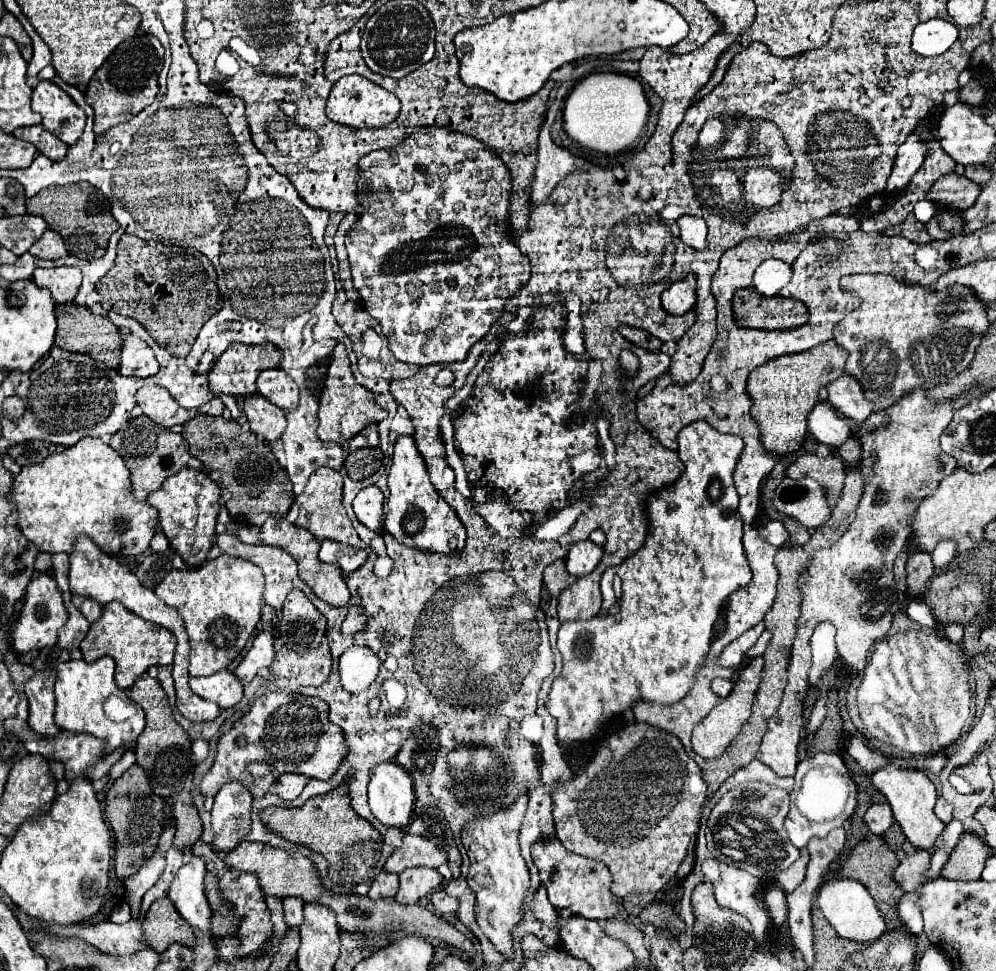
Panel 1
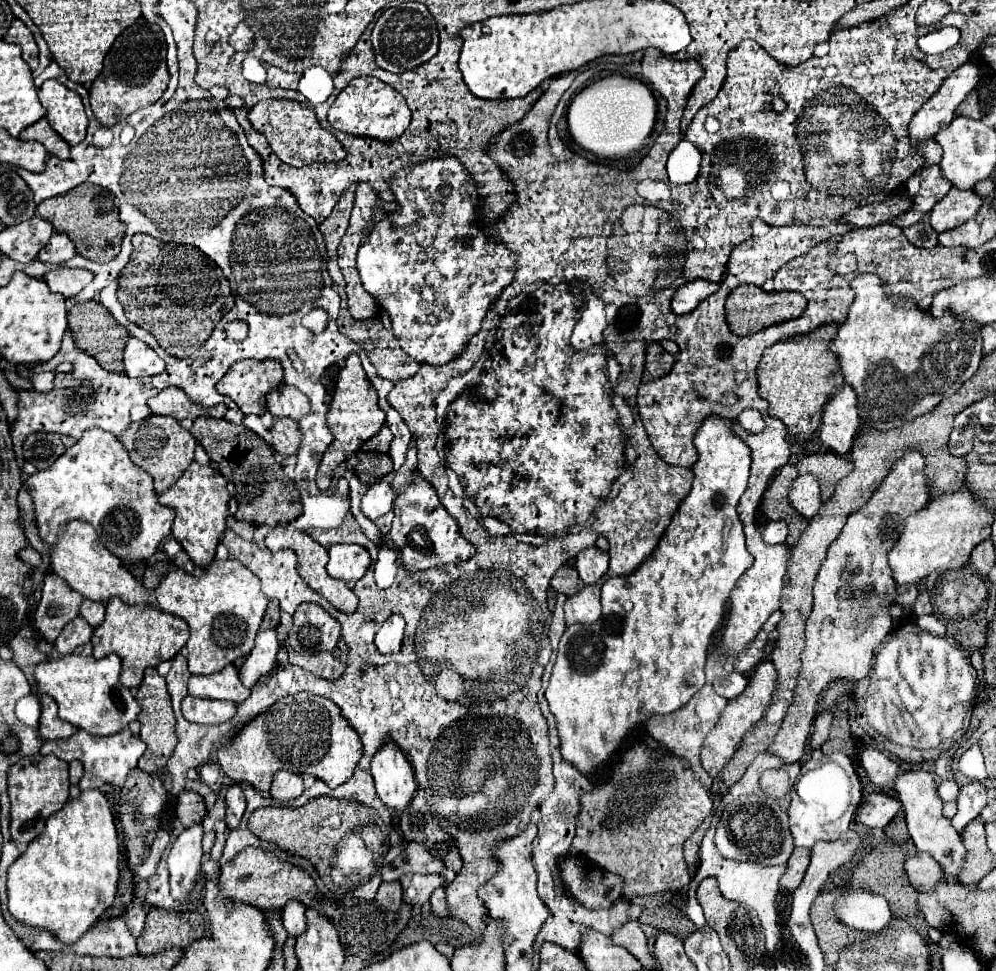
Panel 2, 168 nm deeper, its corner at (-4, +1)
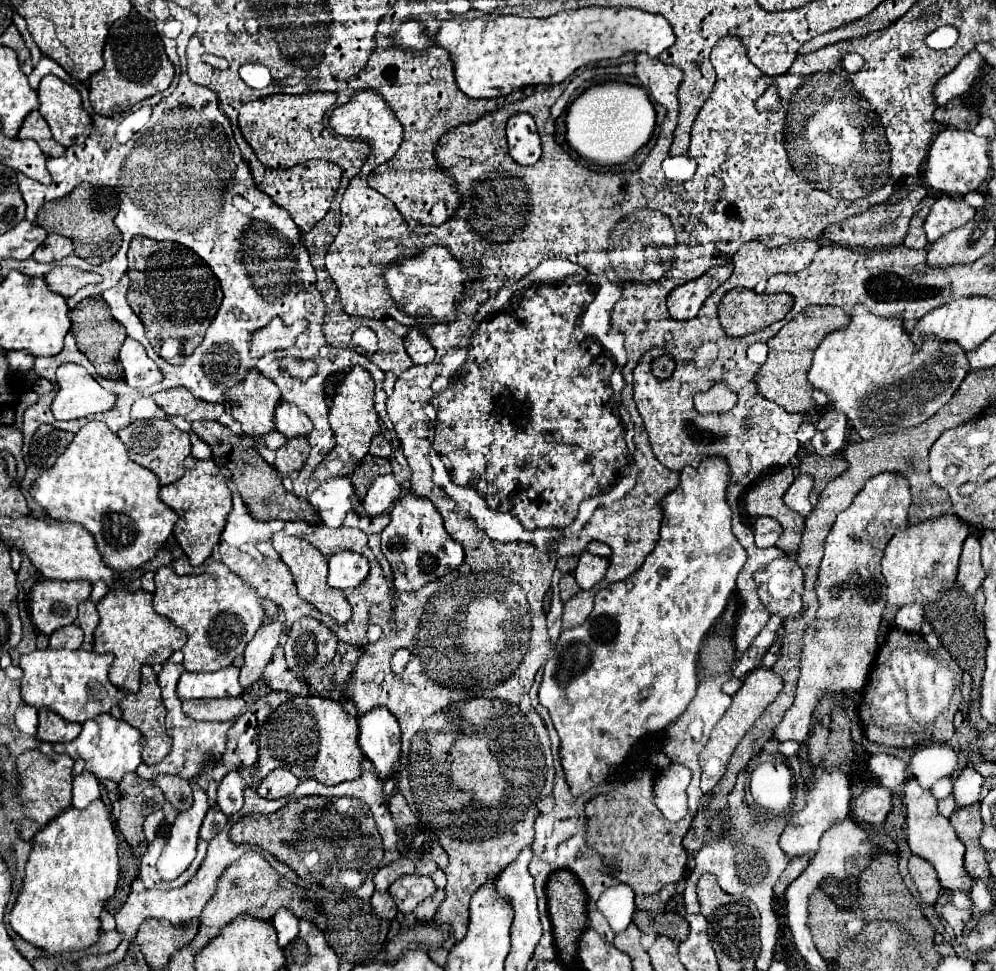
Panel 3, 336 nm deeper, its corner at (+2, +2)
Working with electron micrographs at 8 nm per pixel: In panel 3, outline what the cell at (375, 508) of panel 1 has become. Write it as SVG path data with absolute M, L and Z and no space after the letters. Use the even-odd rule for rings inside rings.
M394 474L378 476L364 498L364 510L368 516L384 514L396 504L400 496L402 496L402 484L398 484Z

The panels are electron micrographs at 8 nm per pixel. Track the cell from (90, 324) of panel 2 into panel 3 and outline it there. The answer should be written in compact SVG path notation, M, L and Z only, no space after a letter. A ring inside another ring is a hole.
M86 298L78 304L78 308L70 312L70 320L72 320L72 334L76 338L76 344L80 352L84 352L88 360L94 364L96 372L102 378L112 378L112 380L122 378L122 364L118 362L118 352L120 352L120 346L124 344L126 328L118 320L114 320L108 304L102 298L96 298L96 300Z

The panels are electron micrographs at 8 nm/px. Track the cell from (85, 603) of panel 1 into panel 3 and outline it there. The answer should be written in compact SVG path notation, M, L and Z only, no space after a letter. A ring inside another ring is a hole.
M92 600L80 604L80 608L78 608L78 620L76 622L84 630L86 642L92 642L94 628L98 626L98 612L96 612L96 604Z

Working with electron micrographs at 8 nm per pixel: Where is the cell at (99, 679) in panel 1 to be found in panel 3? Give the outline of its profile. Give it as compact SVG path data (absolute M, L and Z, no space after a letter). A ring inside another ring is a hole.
M32 650L20 658L20 668L24 670L22 676L22 700L24 704L32 708L48 708L56 714L60 714L68 722L86 722L90 718L96 718L102 712L110 712L112 704L116 704L114 694L116 688L108 680L108 668L112 664L114 656L112 654L96 654L96 652L86 652L86 650Z

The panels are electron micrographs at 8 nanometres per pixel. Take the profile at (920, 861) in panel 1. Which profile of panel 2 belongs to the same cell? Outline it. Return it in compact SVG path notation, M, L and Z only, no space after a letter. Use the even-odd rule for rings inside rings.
M918 853L910 859L906 859L904 869L906 869L906 875L910 879L910 885L916 891L934 889L934 885L944 877L944 873L940 875L940 865L926 853Z

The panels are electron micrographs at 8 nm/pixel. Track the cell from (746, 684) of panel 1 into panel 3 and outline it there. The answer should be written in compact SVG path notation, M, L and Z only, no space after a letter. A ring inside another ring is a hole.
M756 668L752 670L744 682L742 682L742 688L732 696L732 706L728 708L728 712L720 718L720 722L716 724L716 728L712 730L712 736L708 740L708 744L704 746L704 750L700 752L700 768L702 768L702 782L700 782L700 788L702 792L710 792L718 782L720 778L724 776L726 772L726 766L728 766L728 760L738 744L738 740L750 730L750 726L760 718L760 714L766 710L766 706L780 694L782 690L782 680L780 676L776 676L772 670L768 668Z

